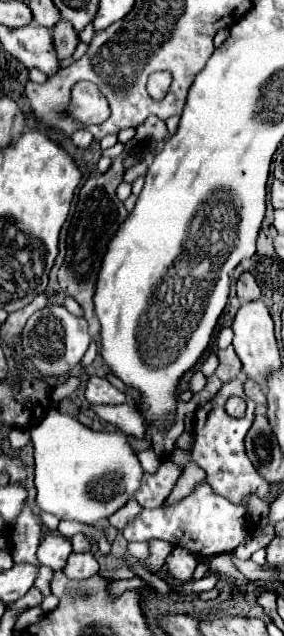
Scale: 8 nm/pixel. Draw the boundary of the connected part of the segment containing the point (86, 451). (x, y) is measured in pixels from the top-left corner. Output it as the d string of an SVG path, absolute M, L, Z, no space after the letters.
M47 409L41 421L31 427L31 441L35 445L35 503L57 519L93 525L121 509L139 489L143 469L121 433L91 431L75 417Z

